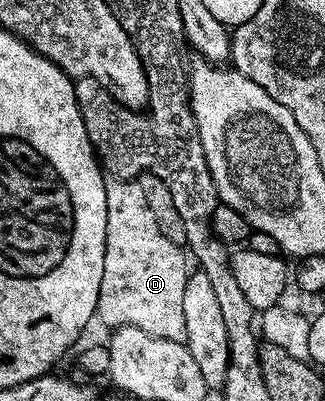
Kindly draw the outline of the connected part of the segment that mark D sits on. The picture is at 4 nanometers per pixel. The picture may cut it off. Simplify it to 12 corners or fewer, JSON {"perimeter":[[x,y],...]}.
{"perimeter":[[139,180],[104,186],[107,327],[184,342],[185,250]]}

